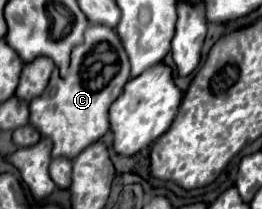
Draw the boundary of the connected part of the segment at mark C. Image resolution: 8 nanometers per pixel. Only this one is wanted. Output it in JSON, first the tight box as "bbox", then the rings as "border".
{"bbox":[30,24,130,160],"border":[[[100,24],[88,26],[84,32],[84,42],[74,46],[74,50],[72,50],[68,74],[60,76],[58,70],[54,70],[46,92],[30,102],[30,124],[36,126],[42,136],[48,136],[54,142],[52,158],[64,156],[64,158],[74,160],[84,148],[88,148],[92,142],[98,142],[110,130],[108,108],[120,96],[120,92],[124,90],[128,80],[130,80],[130,62],[128,62],[126,50],[124,50],[118,34],[106,26],[100,26]]]}

